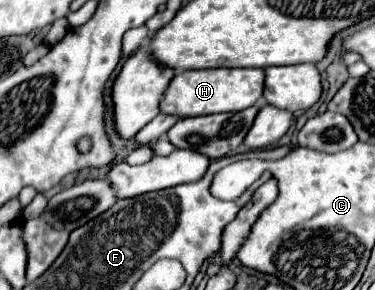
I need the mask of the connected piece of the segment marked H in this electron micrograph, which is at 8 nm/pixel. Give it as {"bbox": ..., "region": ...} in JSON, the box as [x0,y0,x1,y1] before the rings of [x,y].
{"bbox":[160,69,264,117],"region":[[[202,69],[176,73],[170,81],[160,109],[178,117],[196,117],[224,111],[242,111],[258,105],[264,91],[264,69]]]}

